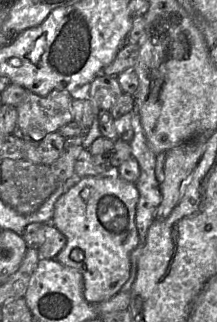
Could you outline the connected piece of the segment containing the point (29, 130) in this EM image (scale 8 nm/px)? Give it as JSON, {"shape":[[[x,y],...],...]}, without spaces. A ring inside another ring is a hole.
{"shape":[[[54,90],[42,97],[27,91],[23,101],[17,106],[17,133],[25,140],[41,140],[48,133],[74,120],[73,96],[65,90]]]}

